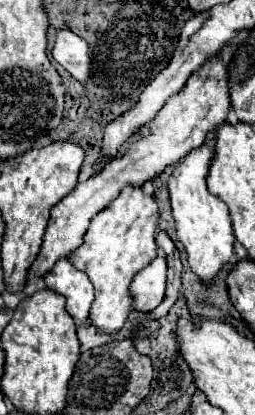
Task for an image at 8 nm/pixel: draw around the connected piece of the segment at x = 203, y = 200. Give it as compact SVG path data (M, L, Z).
M206 141L202 147L190 151L182 161L178 161L174 173L168 179L176 233L182 245L186 247L190 269L202 281L204 287L210 287L224 269L224 265L228 265L228 261L234 257L234 241L236 241L232 233L228 207L218 197L212 197L210 191L206 189L206 173L212 155L214 155L214 141Z

